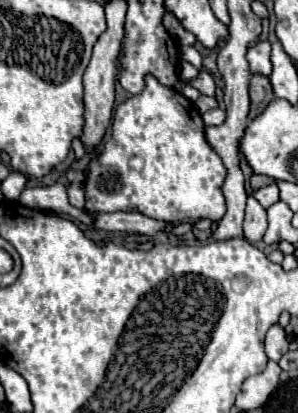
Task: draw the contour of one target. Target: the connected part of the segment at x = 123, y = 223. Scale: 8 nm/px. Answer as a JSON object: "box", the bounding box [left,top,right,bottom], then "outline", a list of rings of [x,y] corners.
{"box":[94,212,174,236],"outline":[[[112,212],[112,214],[96,214],[94,224],[100,230],[110,232],[132,232],[140,236],[156,236],[158,232],[164,232],[174,222],[162,222],[156,218],[146,218],[138,212]]]}

